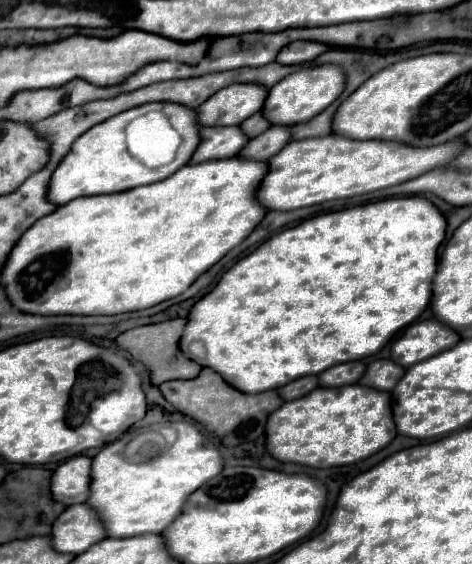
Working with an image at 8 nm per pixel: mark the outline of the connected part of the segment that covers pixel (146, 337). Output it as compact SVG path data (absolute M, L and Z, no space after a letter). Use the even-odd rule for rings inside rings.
M178 318L178 320L168 320L168 322L160 322L160 324L150 324L150 326L140 326L140 328L132 328L124 334L120 334L114 344L118 348L124 348L132 354L134 360L138 360L142 366L148 368L150 372L150 380L154 386L160 386L162 382L168 380L178 380L178 378L196 378L202 370L200 364L188 360L180 350L178 350L178 340L182 334L186 320ZM180 354L180 358L178 358Z

